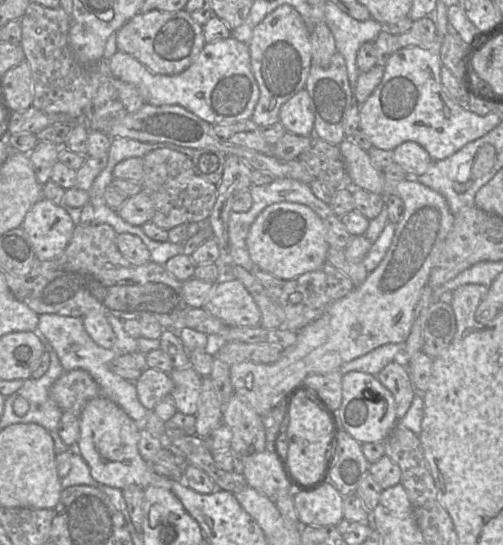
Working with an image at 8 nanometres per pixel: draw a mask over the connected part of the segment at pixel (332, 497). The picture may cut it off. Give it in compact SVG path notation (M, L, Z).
M330 481L312 492L294 492L294 507L300 523L336 526L344 518L343 497Z

